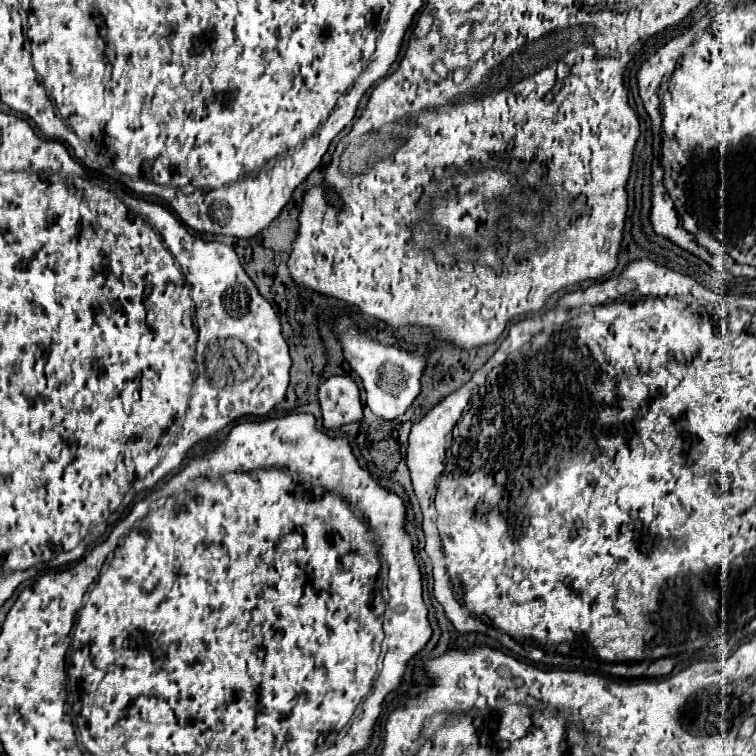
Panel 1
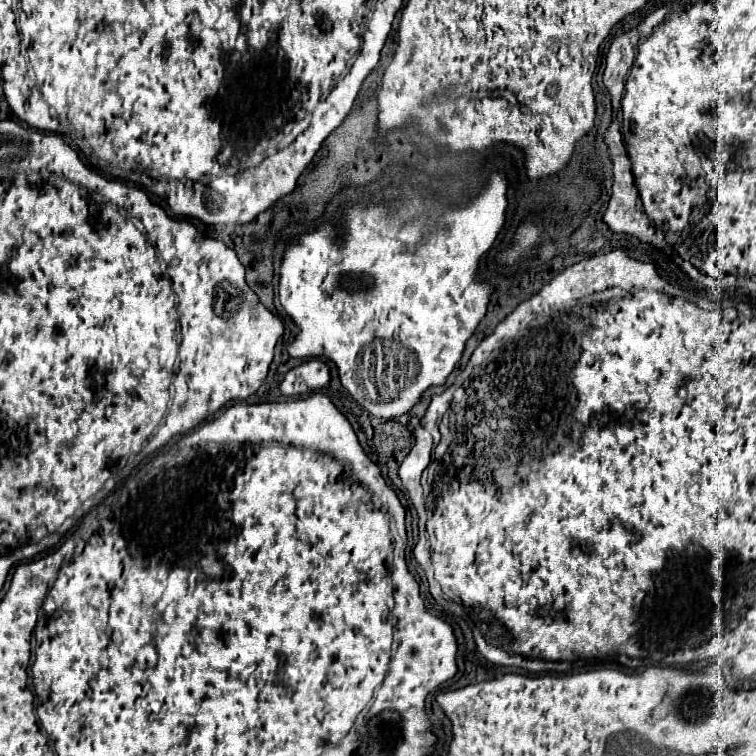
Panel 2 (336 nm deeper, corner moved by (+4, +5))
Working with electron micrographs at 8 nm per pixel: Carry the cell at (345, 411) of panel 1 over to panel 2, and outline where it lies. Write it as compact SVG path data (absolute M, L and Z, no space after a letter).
M308 360L288 370L278 388L284 396L300 396L322 390L328 386L328 382L330 382L328 366L322 360Z

